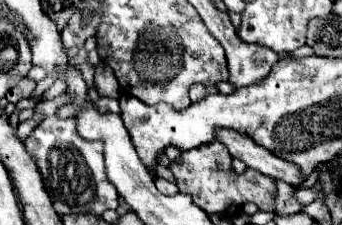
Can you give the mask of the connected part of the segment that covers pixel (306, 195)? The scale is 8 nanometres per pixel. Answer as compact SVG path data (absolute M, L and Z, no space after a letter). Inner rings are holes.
M316 183L316 185L314 185L314 187L310 187L310 189L306 189L306 187L298 189L298 197L300 197L300 201L302 201L304 205L312 203L320 193L322 193L322 183Z

